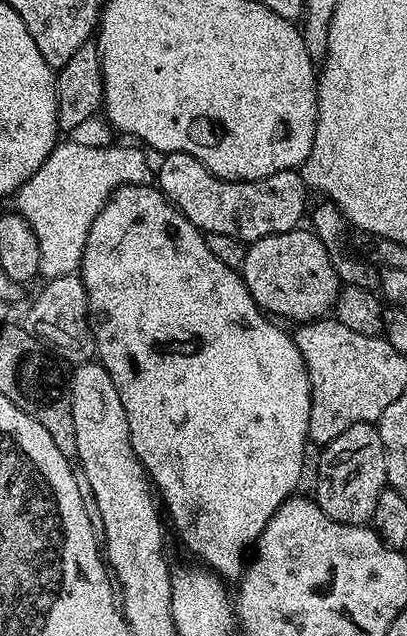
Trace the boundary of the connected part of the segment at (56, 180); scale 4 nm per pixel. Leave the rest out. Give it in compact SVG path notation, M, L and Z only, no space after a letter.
M72 141L59 142L44 161L44 165L40 165L40 169L36 169L36 173L32 173L32 177L28 177L28 181L24 181L24 185L18 188L16 211L24 217L24 221L28 221L32 233L36 233L36 241L40 245L38 273L43 280L49 281L56 277L75 274L82 266L84 245L88 241L92 221L96 221L111 195L128 183L146 183L149 175L151 178L152 163L150 167L149 161L146 160L147 152L141 146L138 147L93 147L76 145Z

